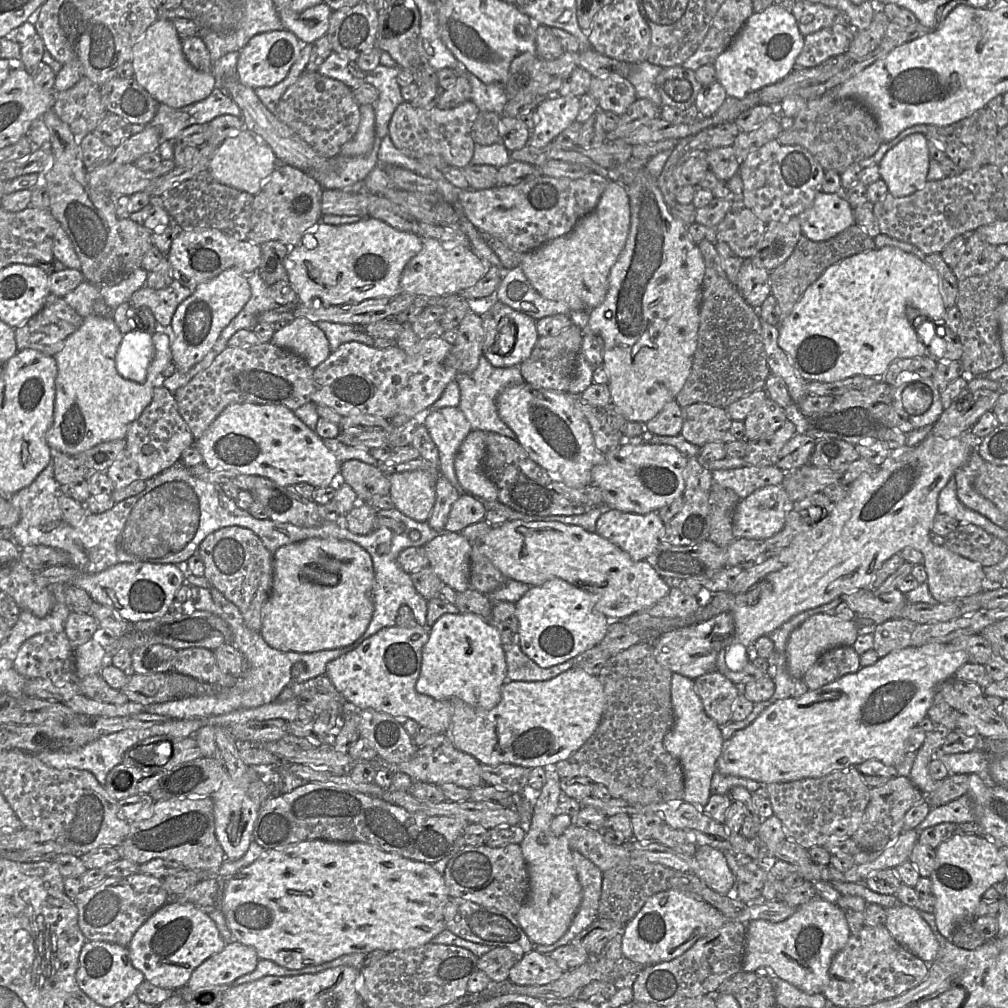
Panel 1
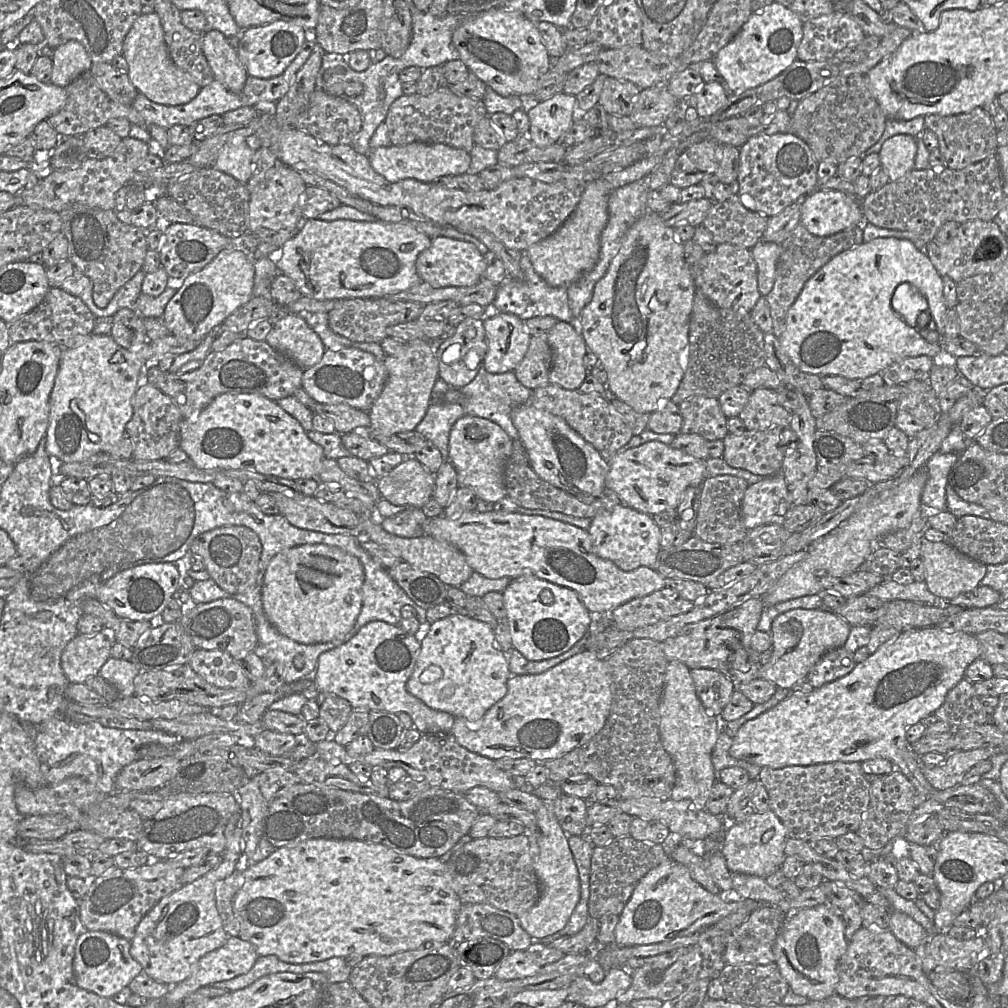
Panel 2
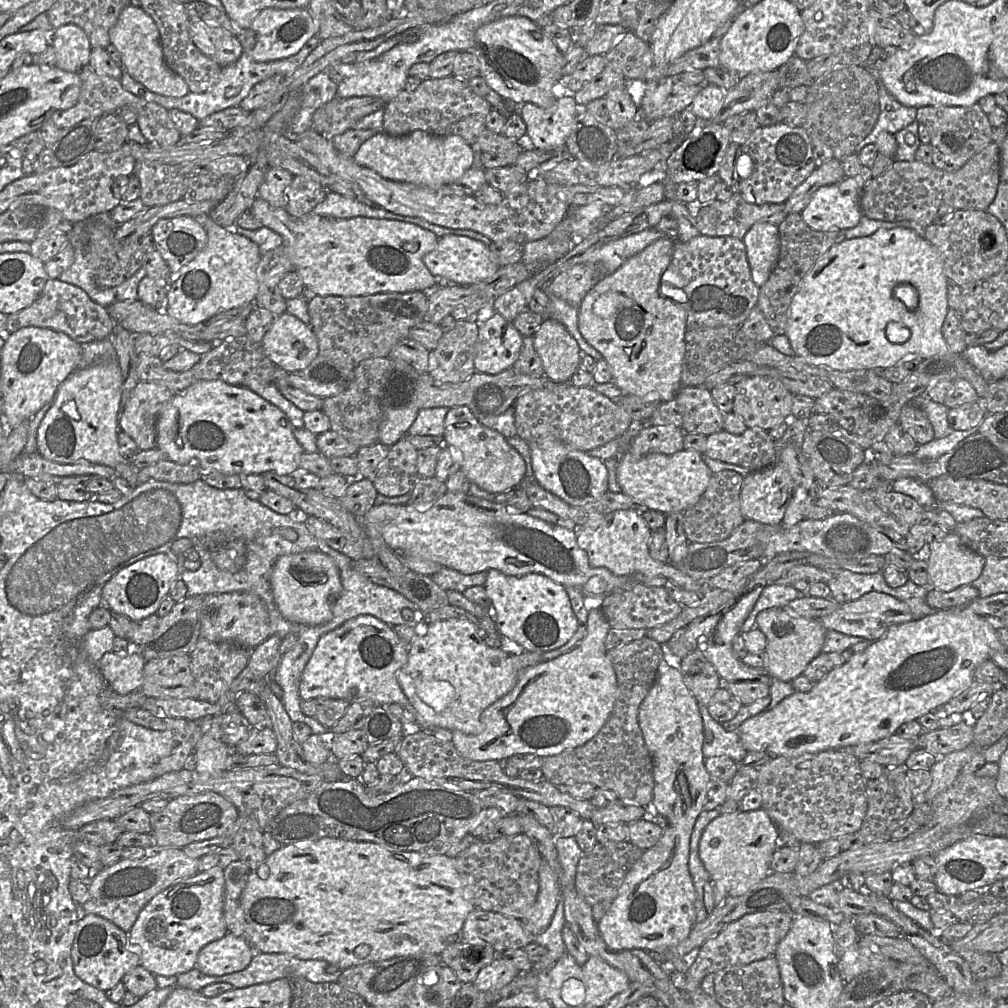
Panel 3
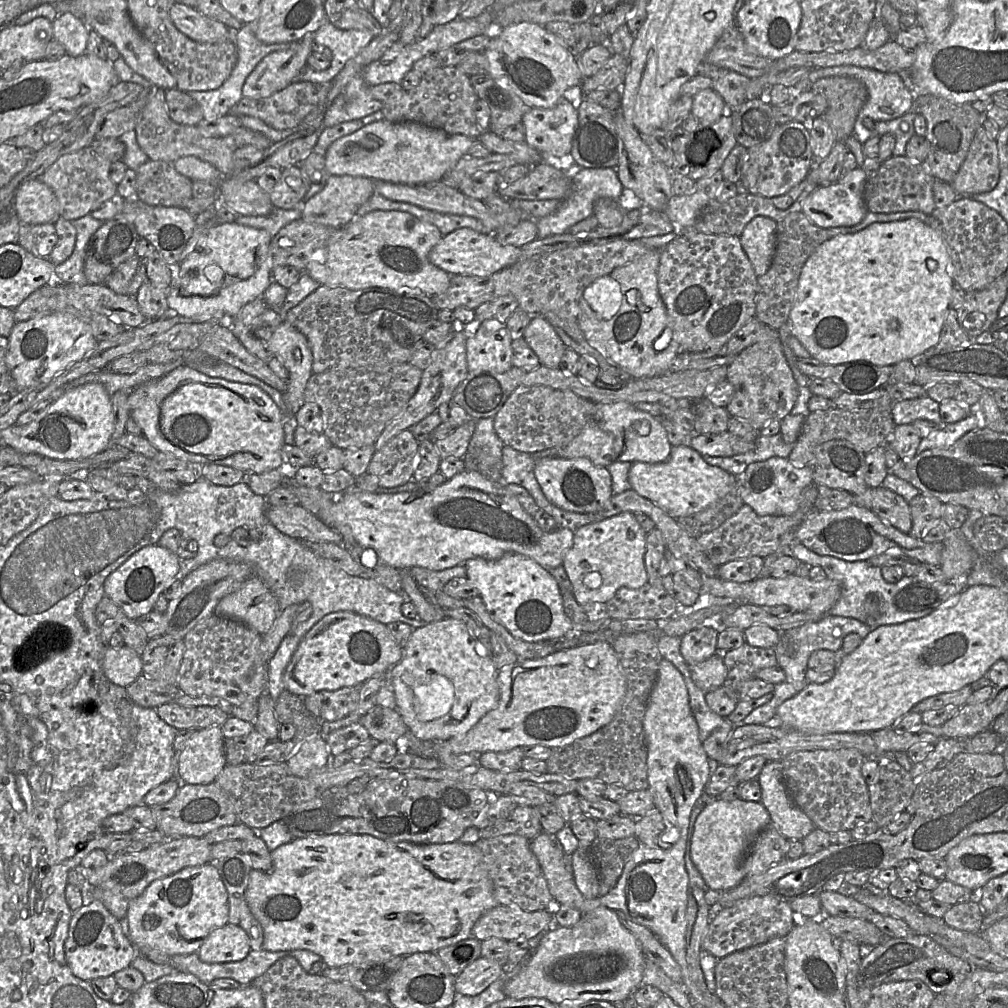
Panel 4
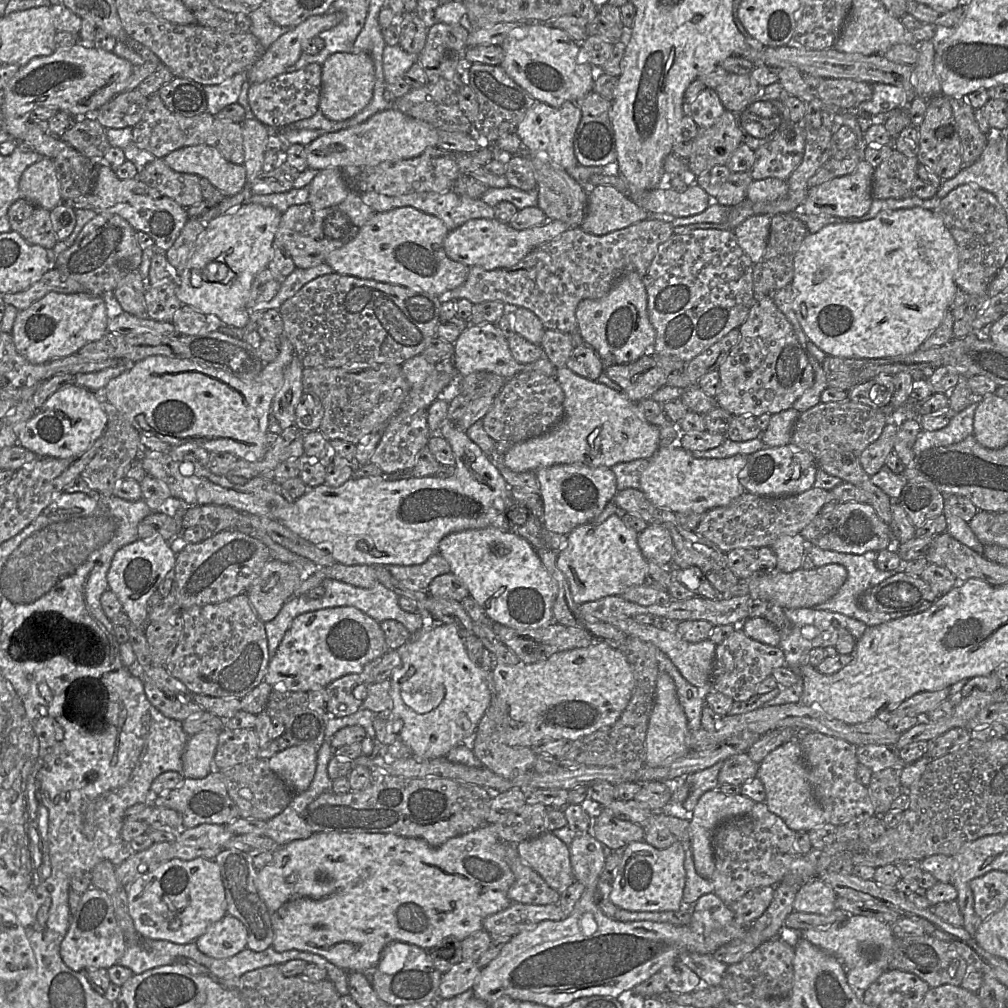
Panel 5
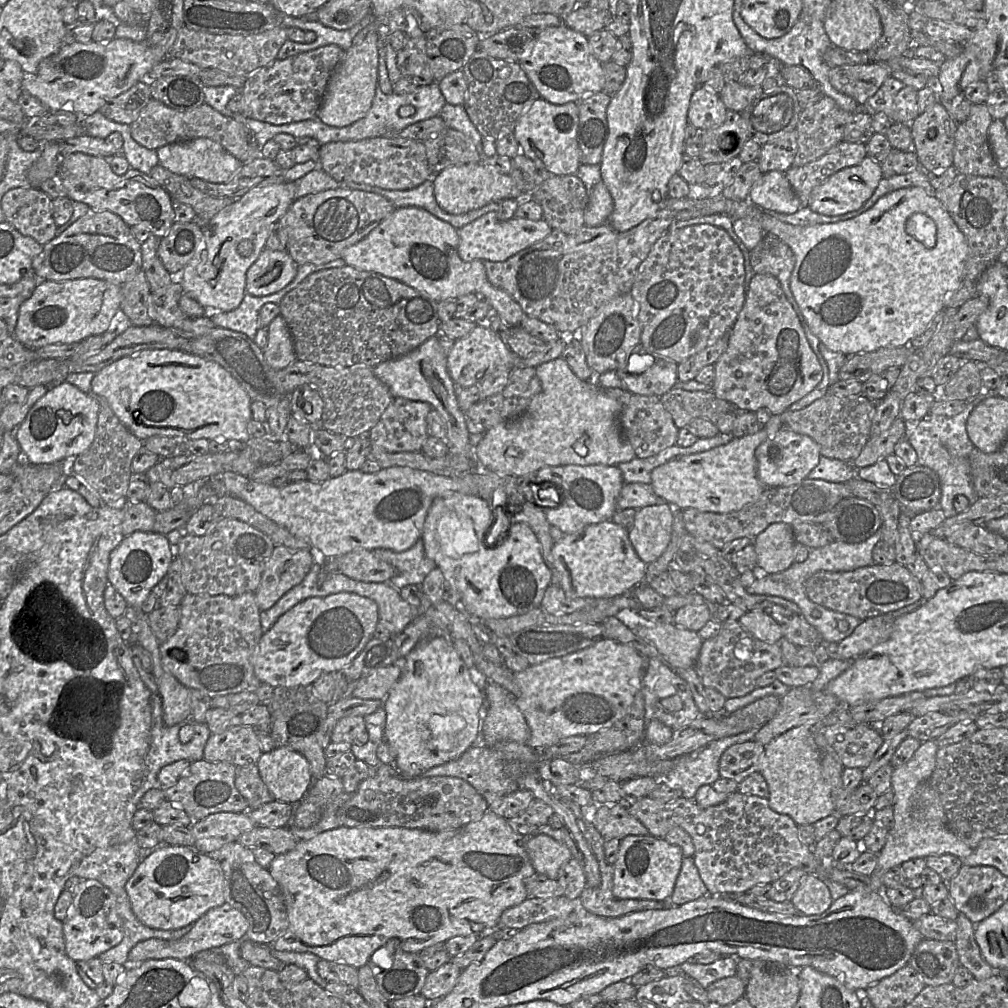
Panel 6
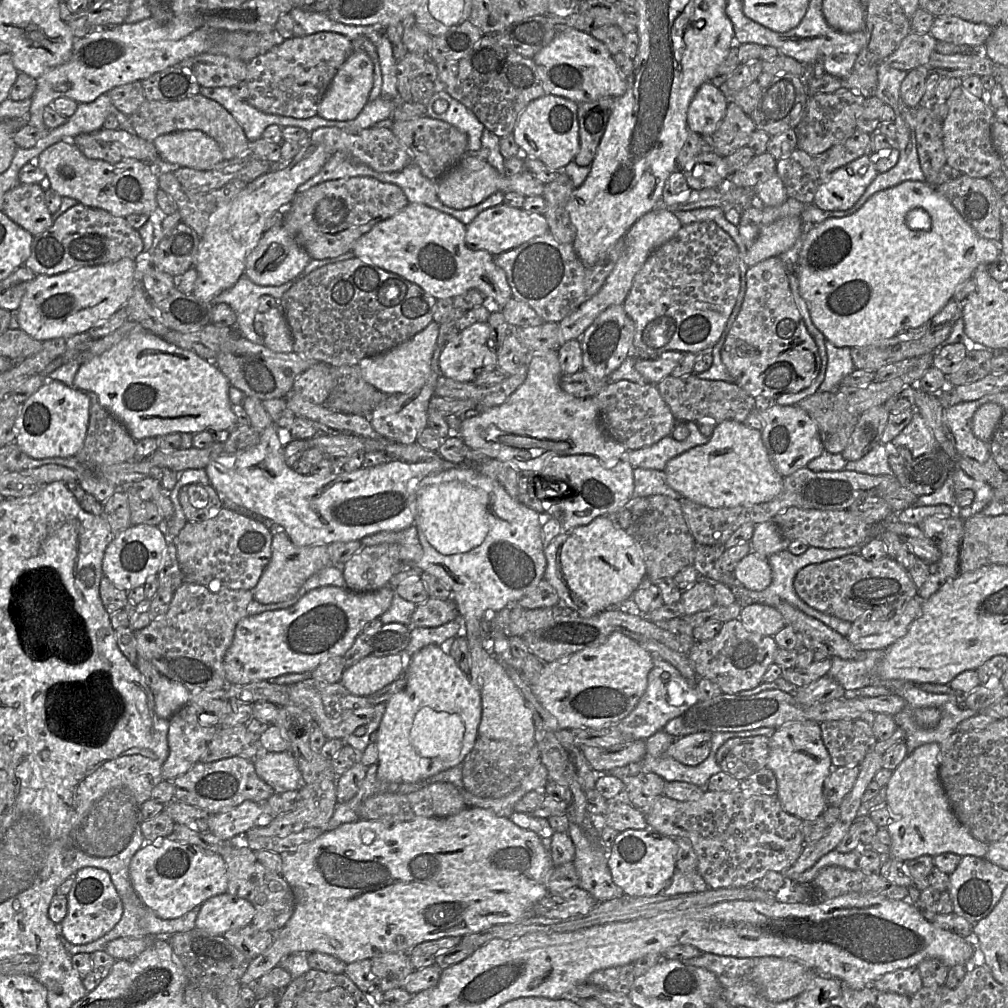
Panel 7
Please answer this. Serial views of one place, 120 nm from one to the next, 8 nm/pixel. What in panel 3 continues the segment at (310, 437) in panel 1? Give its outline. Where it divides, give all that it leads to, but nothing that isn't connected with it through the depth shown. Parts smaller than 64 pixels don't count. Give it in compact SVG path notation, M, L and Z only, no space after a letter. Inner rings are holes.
M221 380L198 381L182 393L174 395L161 411L157 421L156 448L161 450L168 459L176 463L195 464L200 471L201 478L203 474L207 474L212 471L219 471L225 474L237 474L240 476L251 474L262 475L266 472L274 472L278 475L294 475L300 470L299 462L301 455L304 453L304 449L295 438L293 430L293 425L282 410L265 400L250 388L239 385L231 385Z

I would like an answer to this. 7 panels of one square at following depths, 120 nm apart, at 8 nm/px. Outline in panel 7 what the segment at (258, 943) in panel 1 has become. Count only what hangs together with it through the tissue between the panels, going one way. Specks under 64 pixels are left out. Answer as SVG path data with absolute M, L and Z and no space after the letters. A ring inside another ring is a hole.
M466 808L448 817L418 817L398 823L357 820L345 823L306 843L295 852L281 853L282 876L288 882L294 894L294 911L286 925L275 932L272 945L261 955L253 959L240 979L241 985L254 985L279 963L298 953L322 952L331 954L346 964L371 959L382 953L405 953L422 942L444 937L465 936L478 933L489 927L514 923L531 915L533 906L547 893L547 882L553 864L548 845L534 832L521 828L508 817L499 817L492 811L482 808Z

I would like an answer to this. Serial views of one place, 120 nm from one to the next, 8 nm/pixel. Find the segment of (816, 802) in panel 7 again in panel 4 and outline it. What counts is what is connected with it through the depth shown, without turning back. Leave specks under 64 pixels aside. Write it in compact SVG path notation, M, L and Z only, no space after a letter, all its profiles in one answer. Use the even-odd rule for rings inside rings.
M768 761L757 779L761 803L775 828L788 840L805 838L815 826L791 799L783 780L781 761Z

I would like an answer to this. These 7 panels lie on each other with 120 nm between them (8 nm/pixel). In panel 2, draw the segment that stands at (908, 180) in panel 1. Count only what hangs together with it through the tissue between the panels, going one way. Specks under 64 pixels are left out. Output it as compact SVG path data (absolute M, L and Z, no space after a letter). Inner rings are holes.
M898 134L888 138L879 151L880 167L894 182L915 169L917 143L914 136Z

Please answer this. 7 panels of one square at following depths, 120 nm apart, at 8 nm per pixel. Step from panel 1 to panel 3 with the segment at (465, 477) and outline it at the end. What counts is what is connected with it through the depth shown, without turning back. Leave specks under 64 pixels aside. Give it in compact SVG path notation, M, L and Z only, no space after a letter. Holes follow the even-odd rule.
M466 406L449 408L444 422L445 446L460 452L460 467L470 482L490 493L500 493L520 485L526 477L521 454L498 431L482 425Z

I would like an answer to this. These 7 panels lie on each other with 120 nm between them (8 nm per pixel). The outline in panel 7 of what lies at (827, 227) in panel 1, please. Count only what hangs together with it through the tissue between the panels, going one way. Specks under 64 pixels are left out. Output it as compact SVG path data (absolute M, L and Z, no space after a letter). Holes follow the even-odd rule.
M863 155L835 170L817 189L814 205L826 211L853 207L878 174L875 155Z

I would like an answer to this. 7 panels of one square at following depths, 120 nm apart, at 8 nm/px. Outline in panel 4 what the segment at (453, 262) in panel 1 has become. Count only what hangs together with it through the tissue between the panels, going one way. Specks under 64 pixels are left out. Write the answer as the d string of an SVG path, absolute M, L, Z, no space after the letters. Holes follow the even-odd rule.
M460 228L445 235L429 252L429 261L451 276L469 275L487 277L515 264L522 249L513 245L500 244L493 234L479 233L470 228Z

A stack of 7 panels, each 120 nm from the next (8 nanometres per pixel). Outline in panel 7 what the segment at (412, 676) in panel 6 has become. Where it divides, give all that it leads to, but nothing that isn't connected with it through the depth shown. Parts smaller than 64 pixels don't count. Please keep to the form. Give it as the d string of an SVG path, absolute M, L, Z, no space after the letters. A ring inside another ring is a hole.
M428 645L410 656L404 686L386 702L376 742L381 781L415 783L462 764L479 737L480 692L448 653L447 645Z

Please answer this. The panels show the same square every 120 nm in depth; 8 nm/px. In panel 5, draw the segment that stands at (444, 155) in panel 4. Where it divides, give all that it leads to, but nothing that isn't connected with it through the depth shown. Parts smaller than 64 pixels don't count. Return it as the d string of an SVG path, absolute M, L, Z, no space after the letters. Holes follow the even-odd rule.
M388 109L357 126L323 134L305 146L305 152L308 167L320 171L328 167L342 169L347 166L376 166L385 161L410 159L429 147L436 147L437 143L437 128L397 109Z

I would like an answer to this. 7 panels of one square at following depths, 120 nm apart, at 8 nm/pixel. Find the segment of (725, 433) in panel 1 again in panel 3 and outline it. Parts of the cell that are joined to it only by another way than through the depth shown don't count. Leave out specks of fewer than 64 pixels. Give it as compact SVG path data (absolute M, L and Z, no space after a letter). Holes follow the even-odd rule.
M682 386L676 395L685 433L705 436L723 430L725 414L704 386Z

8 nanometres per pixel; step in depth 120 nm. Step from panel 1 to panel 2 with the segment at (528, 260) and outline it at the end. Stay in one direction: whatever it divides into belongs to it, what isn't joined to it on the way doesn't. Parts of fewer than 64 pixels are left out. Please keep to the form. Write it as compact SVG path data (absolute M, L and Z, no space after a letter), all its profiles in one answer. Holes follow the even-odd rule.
M603 179L587 183L579 203L565 222L553 234L527 249L534 270L548 285L568 287L596 265L601 233L608 220L608 200L613 190Z

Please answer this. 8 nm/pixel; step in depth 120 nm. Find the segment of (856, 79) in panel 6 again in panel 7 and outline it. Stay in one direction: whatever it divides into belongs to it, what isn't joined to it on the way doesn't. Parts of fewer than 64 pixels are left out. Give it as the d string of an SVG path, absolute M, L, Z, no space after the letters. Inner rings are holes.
M911 30L885 61L892 68L904 71L923 67L935 51L937 42L929 32L920 34Z

